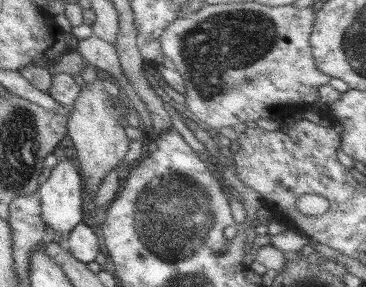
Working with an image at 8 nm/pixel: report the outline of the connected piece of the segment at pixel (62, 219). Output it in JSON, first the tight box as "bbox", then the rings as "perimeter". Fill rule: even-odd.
{"bbox":[37,159,86,239],"perimeter":[[[69,159],[59,161],[52,169],[51,176],[42,180],[37,192],[39,193],[42,220],[51,232],[59,238],[67,239],[73,228],[86,220],[83,214],[83,188],[81,176],[75,165]]]}

